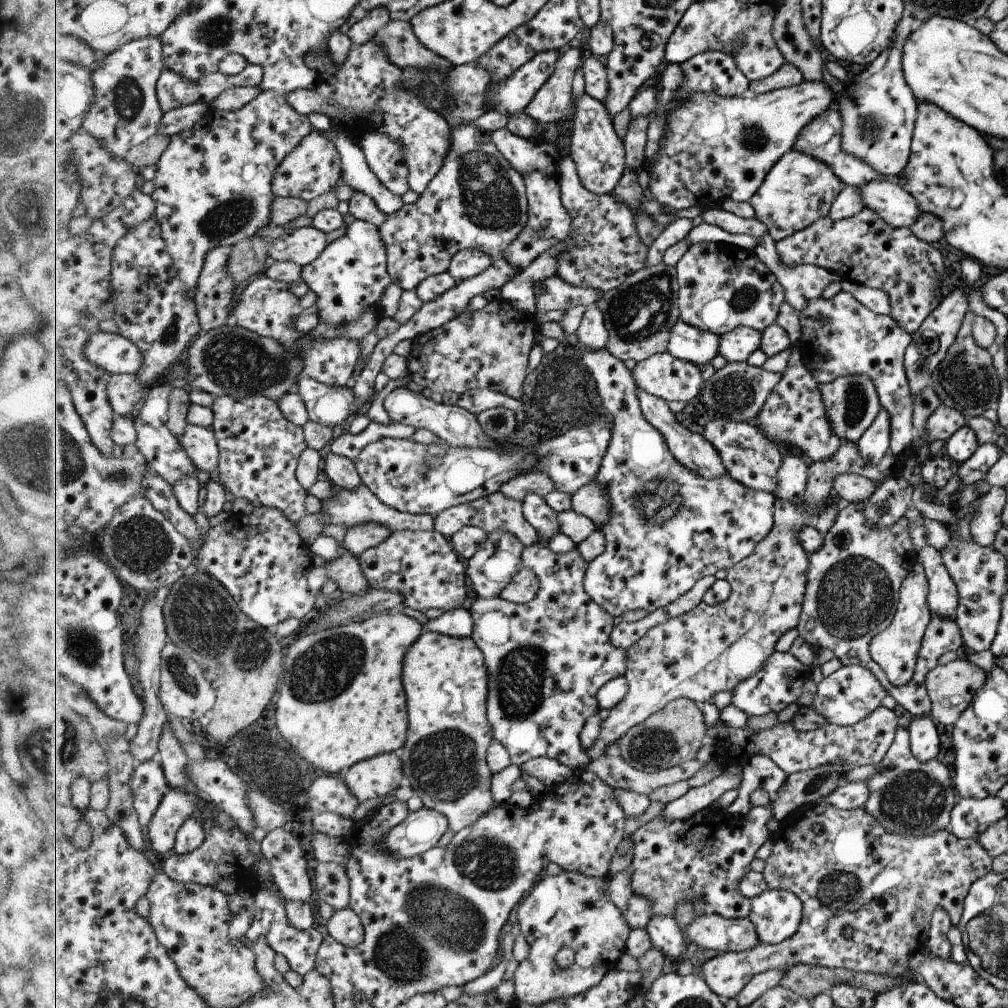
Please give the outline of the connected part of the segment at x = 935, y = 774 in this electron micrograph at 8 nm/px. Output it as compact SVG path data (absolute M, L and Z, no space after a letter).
M900 723L887 753L879 763L879 772L865 782L869 788L869 798L862 808L877 822L893 834L905 836L925 836L937 830L944 830L949 823L951 808L957 795L951 784L951 769L939 760L917 762L910 754L907 726Z

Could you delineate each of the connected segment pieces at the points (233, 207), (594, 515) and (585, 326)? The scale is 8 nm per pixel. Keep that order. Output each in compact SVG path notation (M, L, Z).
M275 90L262 91L255 100L250 104L247 104L244 108L237 111L225 112L223 110L213 112L209 115L209 118L204 123L193 126L191 130L183 130L179 134L171 137L171 144L162 159L156 165L159 168L157 172L157 178L152 182L155 184L155 192L153 192L153 199L156 201L157 214L156 220L161 224L162 237L165 240L166 249L173 258L173 264L176 265L177 274L179 274L181 282L187 288L187 298L196 298L196 294L199 286L199 280L201 272L205 265L205 258L209 255L209 252L213 251L213 248L217 246L230 245L233 247L235 244L241 243L241 240L245 238L252 238L258 235L258 233L272 223L273 202L276 198L273 193L273 178L276 176L277 168L284 163L285 158L296 151L305 138L313 132L314 127L309 122L307 115L300 114L295 108L288 102L288 98L283 96L281 92L275 92Z
M599 482L581 488L573 496L572 506L575 512L585 514L585 516L591 518L596 526L608 524L613 511L613 504L609 500L609 492L605 492L605 488L601 488Z
M589 306L577 332L578 342L589 350L606 350L609 342L609 330L605 326L603 310Z

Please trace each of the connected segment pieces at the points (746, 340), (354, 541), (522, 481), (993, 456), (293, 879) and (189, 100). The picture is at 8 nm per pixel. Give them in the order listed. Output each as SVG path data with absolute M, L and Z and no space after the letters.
M738 327L720 335L720 355L728 363L748 362L753 352L761 349L762 332L755 328Z
M373 522L355 524L348 528L344 544L354 556L359 557L363 552L385 542L391 534L393 532L381 524L373 524Z
M541 472L523 473L520 476L515 476L499 488L499 492L511 500L521 501L525 500L529 494L539 494L544 498L554 491L557 491L555 482L547 474L541 474Z
M987 442L978 444L977 449L971 457L957 468L957 478L961 486L971 486L979 481L983 481L989 468L997 462L1001 456L1000 444Z
M279 828L266 834L261 852L271 864L272 880L286 900L307 902L313 894L305 852L295 836Z
M250 65L244 72L234 76L228 76L227 74L218 71L214 74L205 75L202 79L197 81L185 79L181 74L177 74L177 72L173 72L173 70L170 70L169 68L165 68L163 74L161 74L160 81L157 84L157 94L161 108L164 109L164 113L167 113L186 105L196 104L197 102L210 106L211 102L221 96L225 90L232 90L233 88L238 87L261 87L263 80L264 69L258 65Z

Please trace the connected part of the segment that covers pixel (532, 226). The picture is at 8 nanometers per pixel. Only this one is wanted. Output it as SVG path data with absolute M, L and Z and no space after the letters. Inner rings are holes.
M535 170L531 174L523 174L523 176L528 190L528 227L521 232L520 238L504 254L504 258L507 258L513 264L517 264L520 270L531 266L543 252L548 252L553 246L563 242L573 231L572 214L569 213L569 210L565 208L562 202L559 174L548 174L547 172Z

